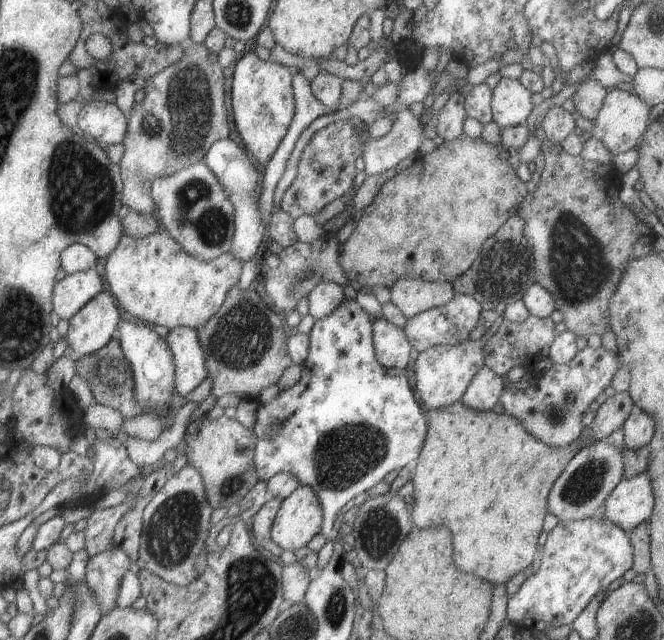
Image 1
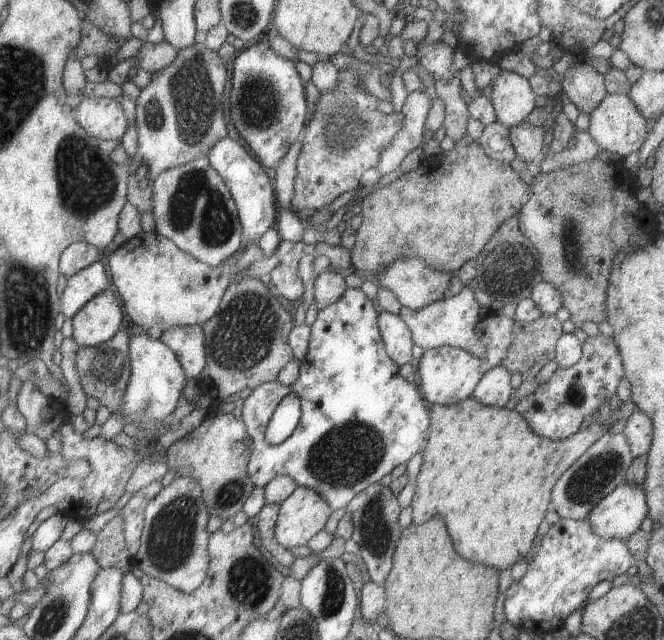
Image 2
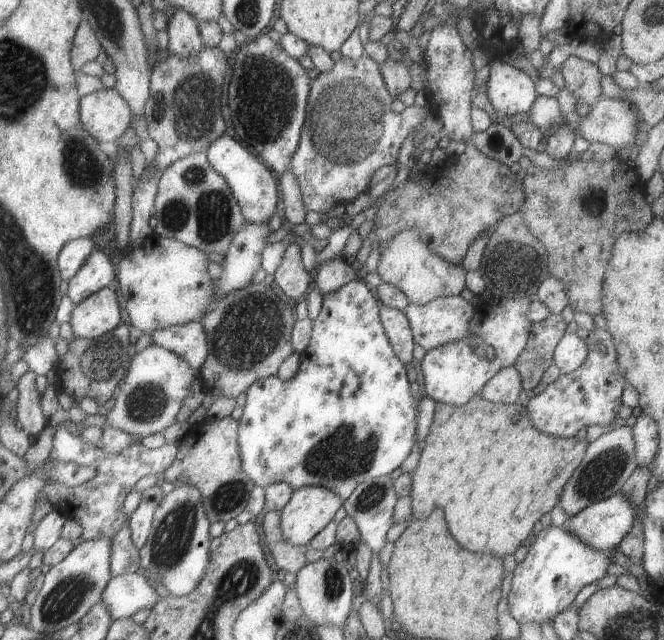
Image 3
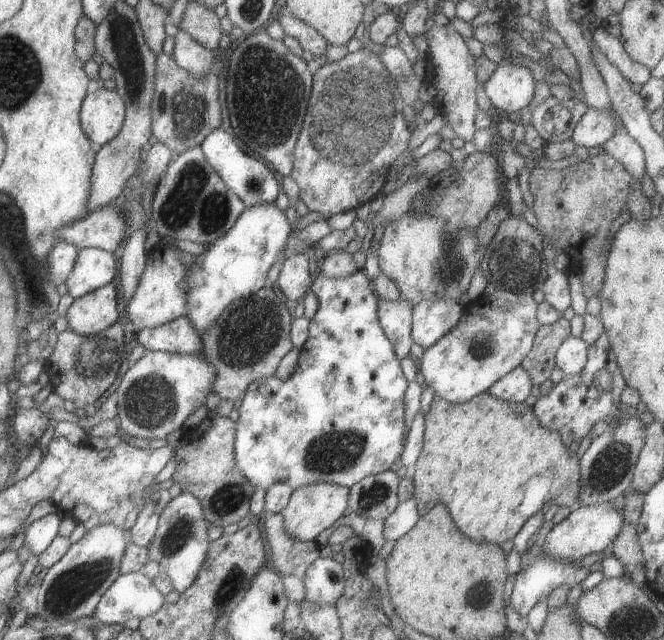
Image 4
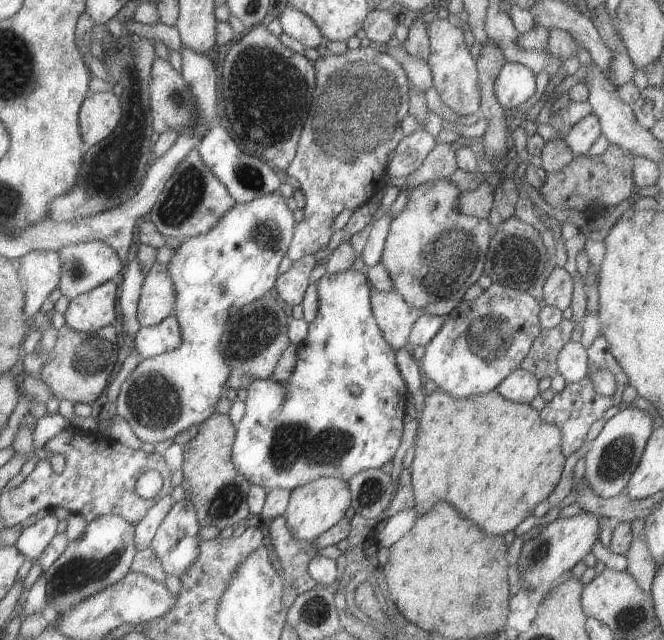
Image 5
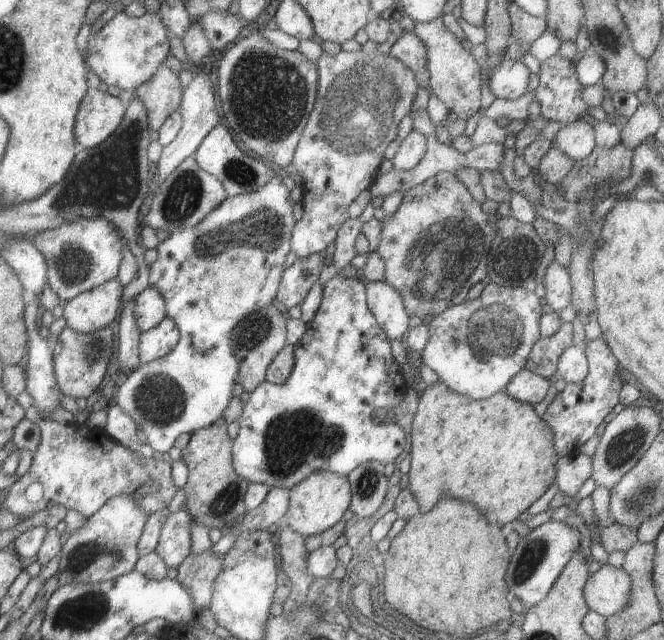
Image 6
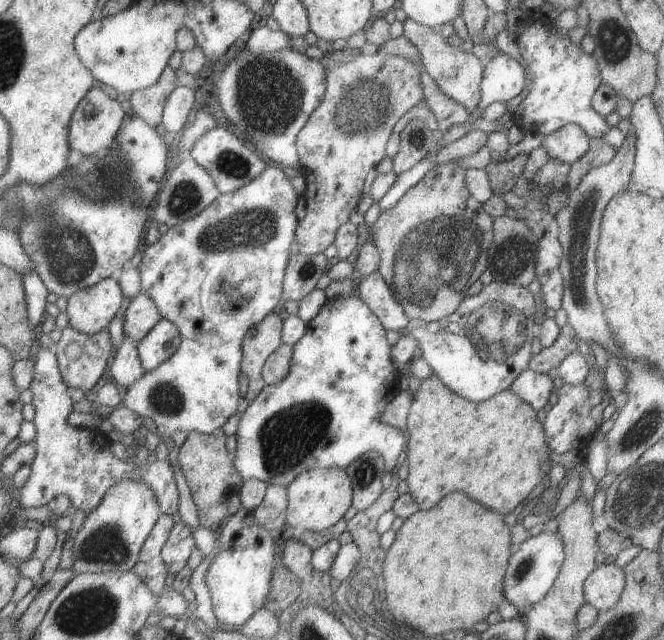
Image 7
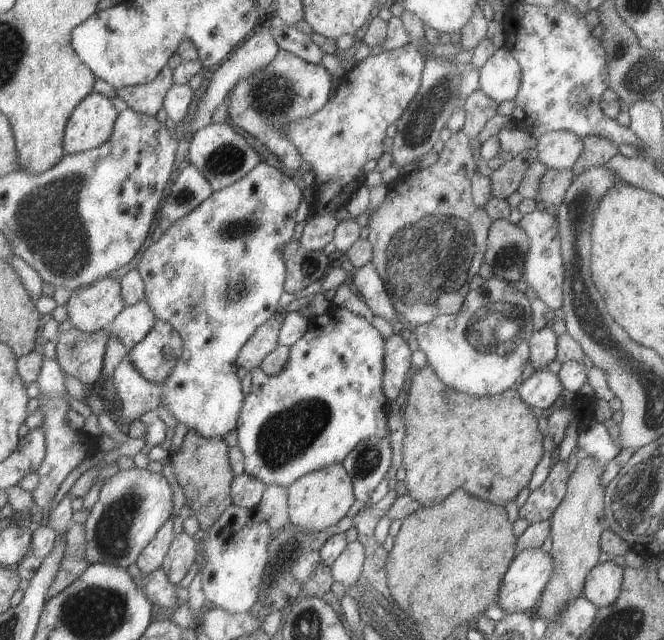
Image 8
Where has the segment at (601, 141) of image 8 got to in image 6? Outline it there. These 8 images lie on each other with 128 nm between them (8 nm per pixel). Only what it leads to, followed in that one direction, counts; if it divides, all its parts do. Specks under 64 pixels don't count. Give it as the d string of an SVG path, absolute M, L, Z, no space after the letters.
M623 143L614 144L611 148L601 148L595 145L595 148L581 160L574 161L571 170L560 180L560 190L568 203L575 203L580 192L587 187L596 187L600 185L607 177L613 177L615 184L627 178L631 166L632 150Z

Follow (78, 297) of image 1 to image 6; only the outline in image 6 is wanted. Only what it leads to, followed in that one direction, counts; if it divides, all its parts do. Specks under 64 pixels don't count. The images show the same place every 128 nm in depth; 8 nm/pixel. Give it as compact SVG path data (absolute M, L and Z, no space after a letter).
M81 217L73 222L33 234L32 241L46 256L48 284L59 298L72 301L84 292L117 279L124 261L123 232L108 218Z

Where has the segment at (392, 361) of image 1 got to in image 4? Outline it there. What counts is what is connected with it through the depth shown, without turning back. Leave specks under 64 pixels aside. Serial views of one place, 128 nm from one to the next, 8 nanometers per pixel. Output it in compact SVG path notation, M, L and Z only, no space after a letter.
M380 299L378 309L384 331L392 339L399 358L403 360L411 355L411 348L416 343L412 335L415 305L409 300Z

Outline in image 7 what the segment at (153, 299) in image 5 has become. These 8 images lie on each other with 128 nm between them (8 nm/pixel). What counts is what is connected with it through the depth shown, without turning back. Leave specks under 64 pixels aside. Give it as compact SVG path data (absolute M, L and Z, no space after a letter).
M141 293L131 301L125 313L126 336L140 343L163 318L157 303L147 294Z

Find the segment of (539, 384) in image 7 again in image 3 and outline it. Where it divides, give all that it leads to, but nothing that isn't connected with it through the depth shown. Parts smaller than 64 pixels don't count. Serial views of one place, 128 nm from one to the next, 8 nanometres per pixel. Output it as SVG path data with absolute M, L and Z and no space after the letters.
M511 366L501 369L481 389L481 396L494 403L510 405L517 400L522 388L520 371Z

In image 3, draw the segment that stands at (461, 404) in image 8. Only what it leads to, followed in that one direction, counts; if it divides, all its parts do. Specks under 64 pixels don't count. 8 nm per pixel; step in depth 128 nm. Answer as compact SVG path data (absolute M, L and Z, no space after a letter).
M481 395L461 406L436 402L435 424L412 474L414 489L411 495L414 498L415 518L425 520L435 508L445 508L453 536L461 542L461 546L473 552L477 550L503 557L525 542L533 522L558 504L563 485L588 445L584 439L566 439L542 433L529 418L521 405L494 403Z

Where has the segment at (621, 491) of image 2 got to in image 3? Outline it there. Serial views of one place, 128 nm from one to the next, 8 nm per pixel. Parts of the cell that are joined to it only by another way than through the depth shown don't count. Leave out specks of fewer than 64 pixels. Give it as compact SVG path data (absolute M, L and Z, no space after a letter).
M615 493L606 499L594 502L565 521L563 528L580 539L590 549L596 551L610 551L615 548L627 531L635 518L635 507L619 493Z

